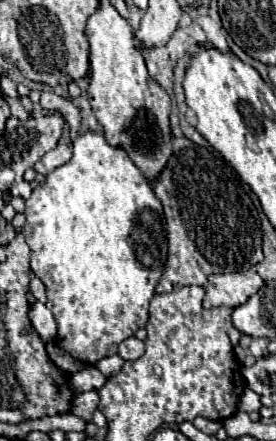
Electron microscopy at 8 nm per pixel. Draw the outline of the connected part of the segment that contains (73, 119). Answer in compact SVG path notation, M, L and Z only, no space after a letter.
M42 92L40 96L40 106L48 112L60 112L66 122L70 124L70 138L74 140L78 136L78 128L80 128L80 112L78 108L68 100L68 98L62 98L54 92Z

